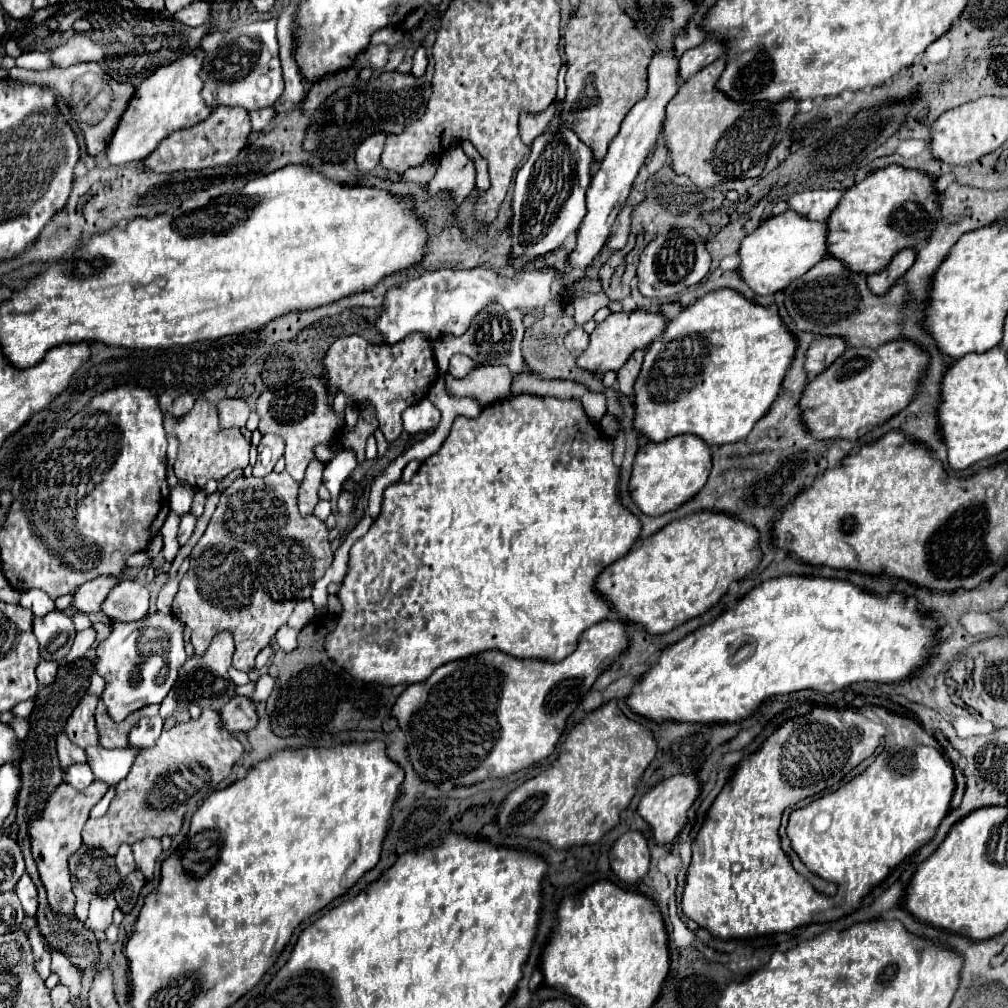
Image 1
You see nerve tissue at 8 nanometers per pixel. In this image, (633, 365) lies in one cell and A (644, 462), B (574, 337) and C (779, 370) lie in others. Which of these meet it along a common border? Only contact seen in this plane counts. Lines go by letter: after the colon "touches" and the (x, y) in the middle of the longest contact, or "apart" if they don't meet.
A: apart
B: apart
C: touches (638, 373)

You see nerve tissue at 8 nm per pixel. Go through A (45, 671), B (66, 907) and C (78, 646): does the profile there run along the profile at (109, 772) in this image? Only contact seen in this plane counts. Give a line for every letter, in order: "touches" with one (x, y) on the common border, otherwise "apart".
A: apart
B: touches (102, 781)
C: apart

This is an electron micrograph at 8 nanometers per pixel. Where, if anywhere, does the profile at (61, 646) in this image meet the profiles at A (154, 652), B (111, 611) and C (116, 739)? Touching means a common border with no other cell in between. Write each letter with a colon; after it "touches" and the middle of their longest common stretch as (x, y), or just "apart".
A: apart
B: apart
C: apart

